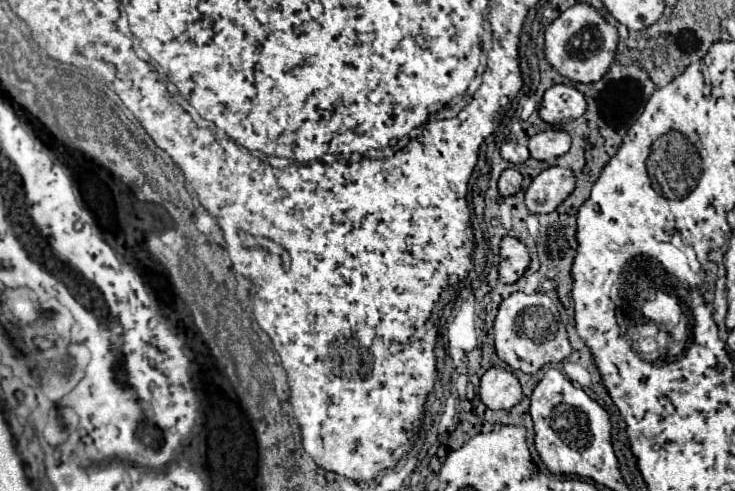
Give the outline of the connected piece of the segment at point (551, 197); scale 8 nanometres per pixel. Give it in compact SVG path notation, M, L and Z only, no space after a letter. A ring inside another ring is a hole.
M548 167L526 189L526 207L536 215L552 213L570 197L574 187L576 177L570 167Z

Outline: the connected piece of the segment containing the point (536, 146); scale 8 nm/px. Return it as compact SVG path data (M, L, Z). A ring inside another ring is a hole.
M548 129L548 131L536 133L534 137L530 137L528 149L530 149L530 155L534 159L550 161L550 159L558 159L564 153L568 153L570 143L572 143L572 139L570 139L570 135L566 131Z

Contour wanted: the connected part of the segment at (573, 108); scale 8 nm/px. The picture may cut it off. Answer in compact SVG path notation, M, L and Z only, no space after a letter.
M564 83L564 85L554 85L544 93L540 117L550 125L560 125L582 117L584 111L586 111L584 93Z

